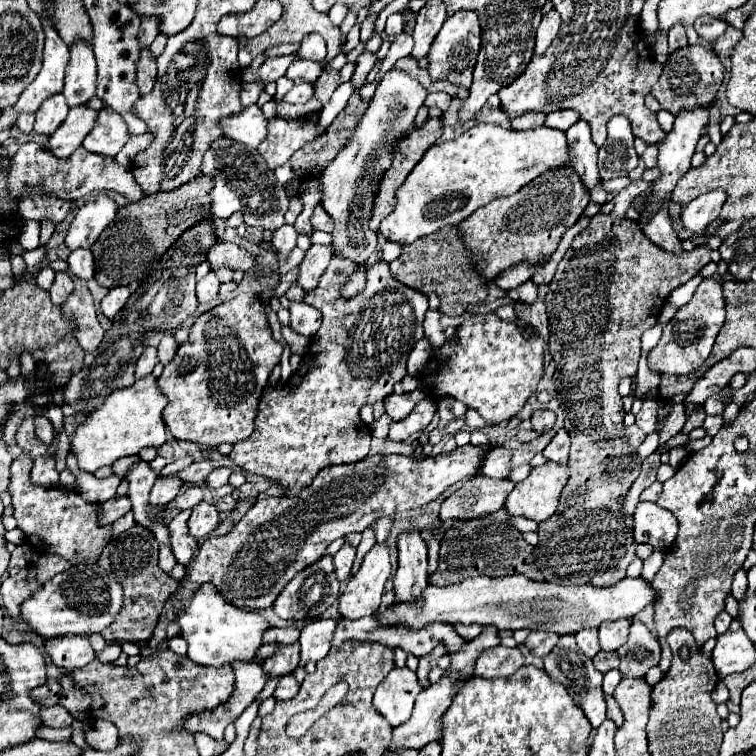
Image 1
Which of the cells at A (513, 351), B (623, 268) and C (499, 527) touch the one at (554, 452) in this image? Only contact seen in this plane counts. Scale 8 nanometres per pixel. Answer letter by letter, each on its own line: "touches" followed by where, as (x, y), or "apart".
A: apart
B: touches (569, 444)
C: apart

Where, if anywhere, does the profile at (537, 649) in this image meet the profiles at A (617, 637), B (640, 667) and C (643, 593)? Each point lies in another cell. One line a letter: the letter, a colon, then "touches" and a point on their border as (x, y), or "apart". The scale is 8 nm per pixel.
A: apart
B: apart
C: touches (546, 630)

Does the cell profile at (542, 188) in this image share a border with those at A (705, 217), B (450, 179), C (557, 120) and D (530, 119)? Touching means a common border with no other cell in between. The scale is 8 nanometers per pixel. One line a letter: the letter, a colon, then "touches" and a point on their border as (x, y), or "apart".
A: apart
B: touches (511, 194)
C: apart
D: apart

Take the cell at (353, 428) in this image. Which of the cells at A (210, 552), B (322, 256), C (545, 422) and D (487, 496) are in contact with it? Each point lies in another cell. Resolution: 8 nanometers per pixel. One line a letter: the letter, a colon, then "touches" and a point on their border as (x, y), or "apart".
A: touches (320, 471)
B: touches (321, 276)
C: apart
D: apart

